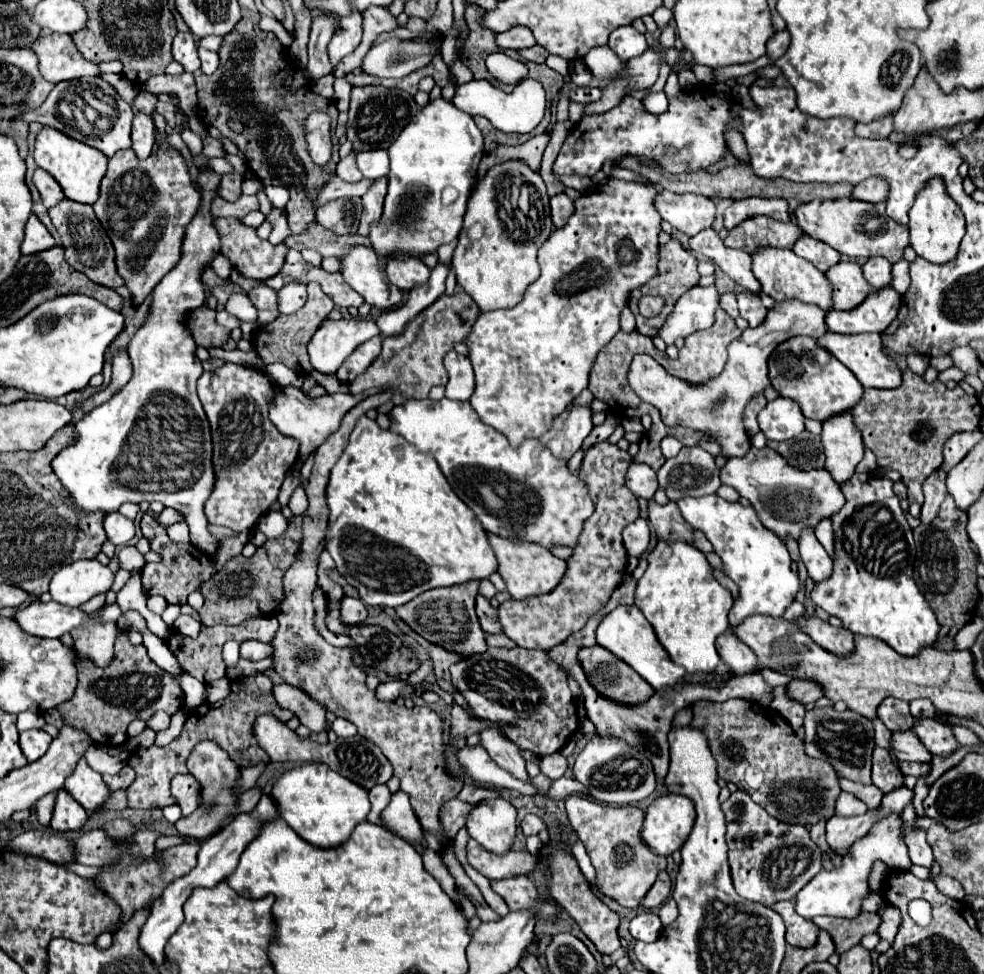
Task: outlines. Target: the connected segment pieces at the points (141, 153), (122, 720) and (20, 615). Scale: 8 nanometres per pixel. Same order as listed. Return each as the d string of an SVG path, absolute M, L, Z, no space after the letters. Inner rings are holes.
M136 113L132 121L132 149L140 159L146 159L152 153L154 145L154 121L146 113Z
M118 629L114 659L108 667L96 667L94 661L76 651L74 659L78 667L78 687L70 701L58 705L58 711L66 725L84 729L96 745L118 747L126 741L126 727L134 719L148 721L160 709L174 715L184 705L180 685L150 661L144 645L132 645L124 629Z
M34 601L14 613L18 627L28 635L40 635L44 639L58 639L64 633L84 623L86 613L76 607L64 607L56 601Z

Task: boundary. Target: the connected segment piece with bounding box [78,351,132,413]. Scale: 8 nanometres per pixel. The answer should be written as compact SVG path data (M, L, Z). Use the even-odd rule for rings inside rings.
M116 351L116 353L112 355L112 381L110 381L110 385L108 385L106 389L98 391L94 397L82 401L78 407L80 407L84 413L92 411L92 409L98 407L100 403L108 401L116 391L120 391L120 387L124 387L124 383L128 383L130 377L132 377L132 363L130 363L128 353L126 353L126 351Z

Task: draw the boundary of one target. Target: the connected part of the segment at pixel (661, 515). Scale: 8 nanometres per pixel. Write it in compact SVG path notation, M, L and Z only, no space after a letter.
M654 499L648 501L648 521L656 529L658 539L666 541L686 541L694 547L698 547L702 553L712 553L712 543L704 537L702 531L692 529L688 525L674 501L666 505L658 505Z

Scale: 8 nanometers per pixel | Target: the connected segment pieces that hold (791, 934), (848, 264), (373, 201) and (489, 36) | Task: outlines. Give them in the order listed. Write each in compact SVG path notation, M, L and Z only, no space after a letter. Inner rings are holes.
M792 897L790 901L780 901L772 907L786 923L786 941L794 947L812 947L812 945L816 945L820 929L812 921L800 917L794 907L796 907L796 897Z
M840 261L832 271L828 271L828 279L834 285L834 309L852 311L858 307L872 291L876 291L862 275L862 267L852 261Z
M384 177L384 179L378 179L378 181L368 189L368 193L362 197L364 213L362 213L362 219L360 219L360 225L358 225L356 235L368 237L370 225L376 223L376 221L380 221L382 209L384 209L384 197L386 197L386 183L388 183L386 177Z
M468 5L466 7L466 15L468 19L472 19L472 35L468 35L464 47L462 47L462 63L474 73L474 79L486 79L488 71L486 71L486 57L494 51L498 51L496 47L496 33L492 31L480 31L480 27L476 27L476 11L484 11L476 5Z

